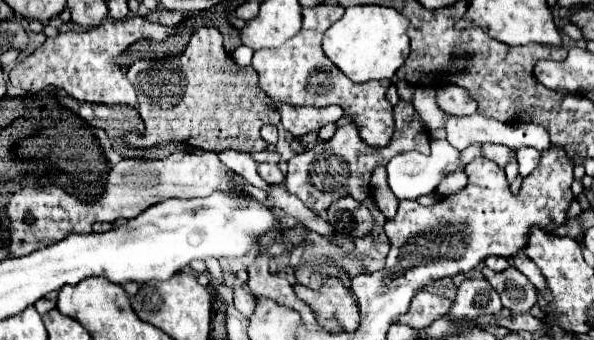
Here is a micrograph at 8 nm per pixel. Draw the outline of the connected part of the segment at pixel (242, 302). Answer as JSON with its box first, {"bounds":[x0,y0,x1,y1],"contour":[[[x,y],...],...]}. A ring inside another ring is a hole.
{"bounds":[235,289,255,319],"contour":[[[243,289],[235,291],[235,309],[245,317],[251,319],[253,311],[255,311],[255,297]]]}

